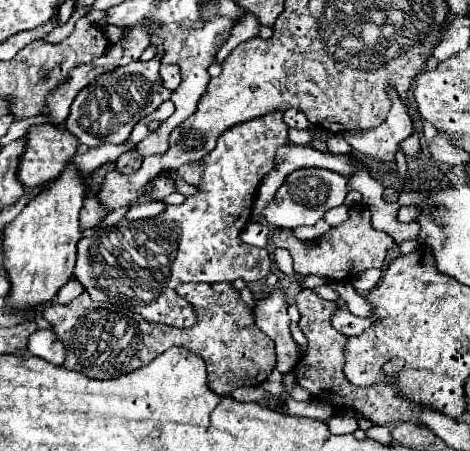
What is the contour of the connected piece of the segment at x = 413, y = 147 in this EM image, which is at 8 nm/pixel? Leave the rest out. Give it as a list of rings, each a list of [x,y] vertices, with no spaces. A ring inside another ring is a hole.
[[[412,133],[404,143],[402,143],[402,151],[408,155],[408,157],[414,157],[418,151],[420,151],[420,139],[416,133]]]

